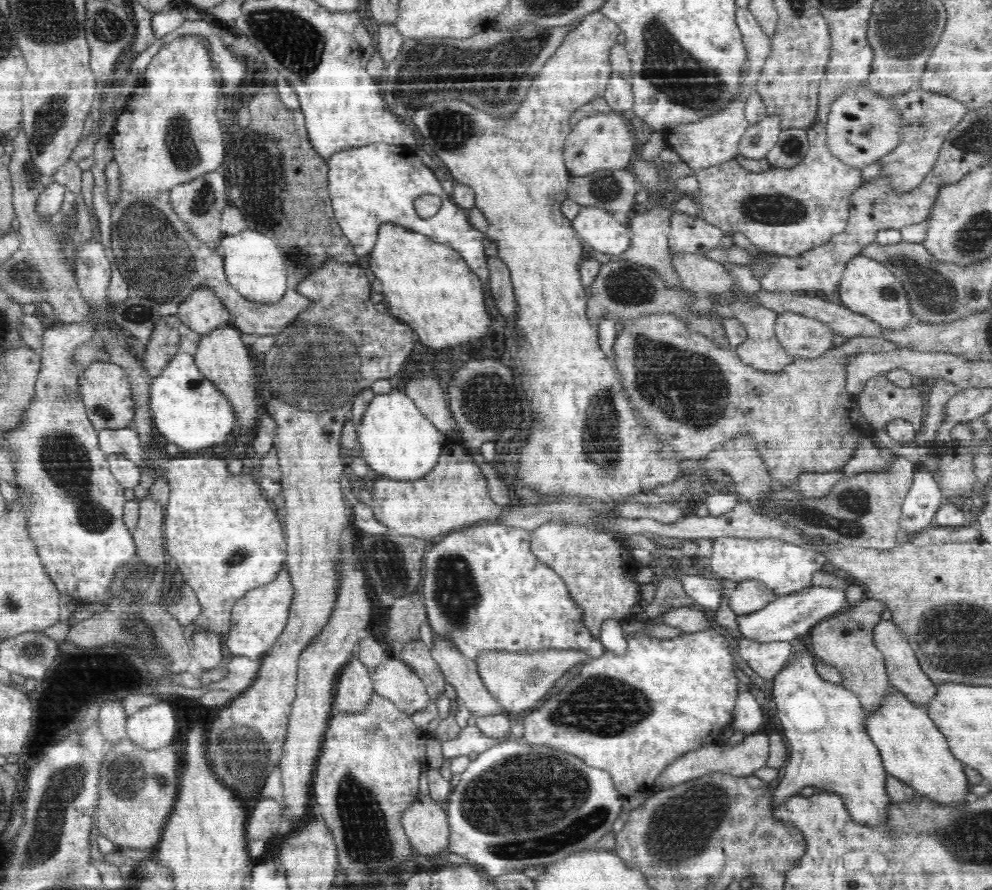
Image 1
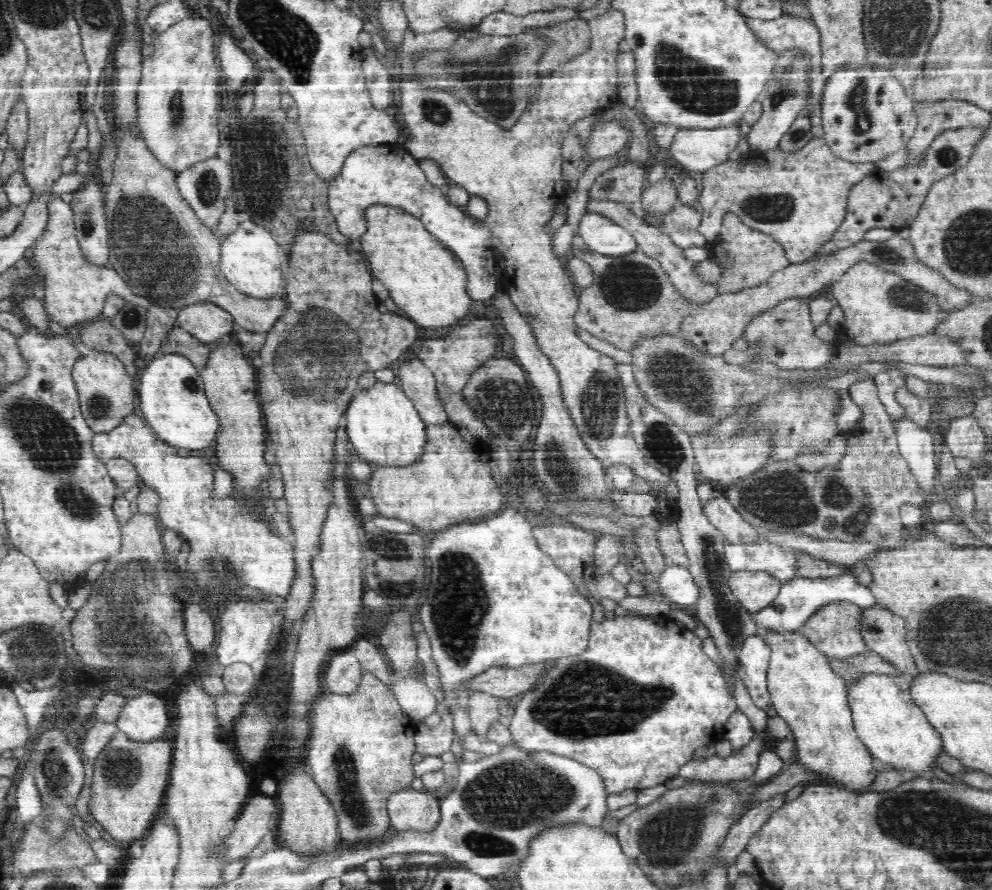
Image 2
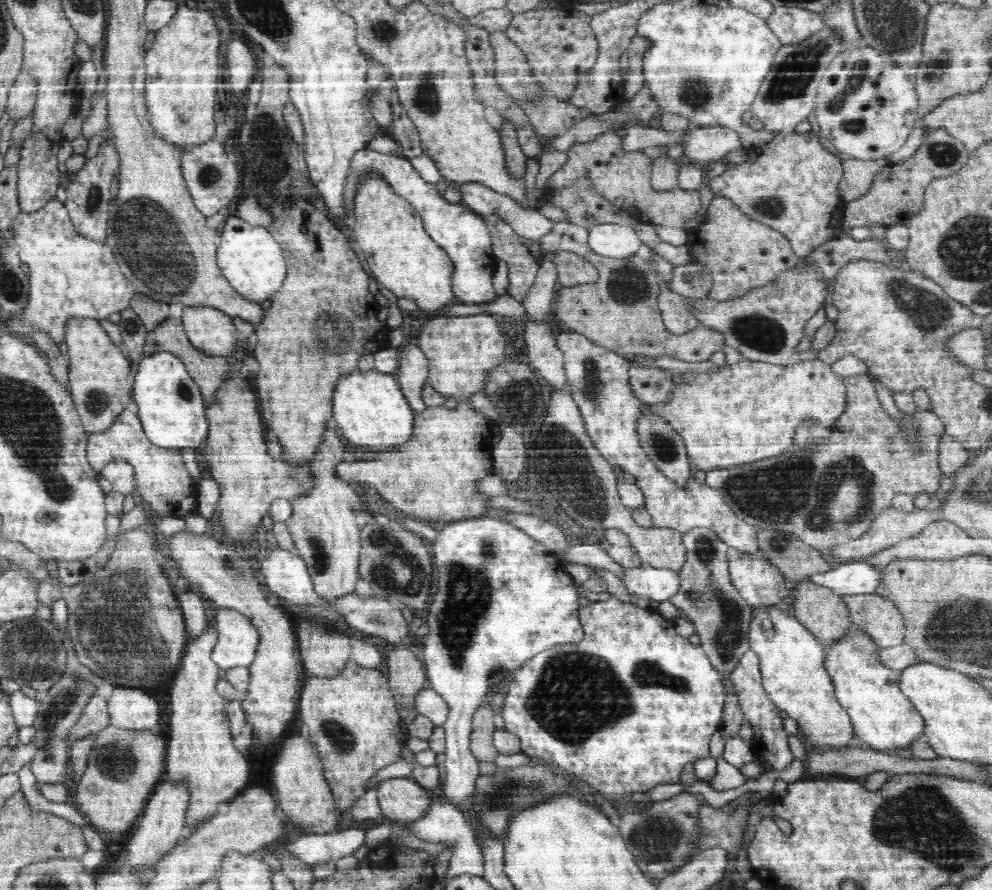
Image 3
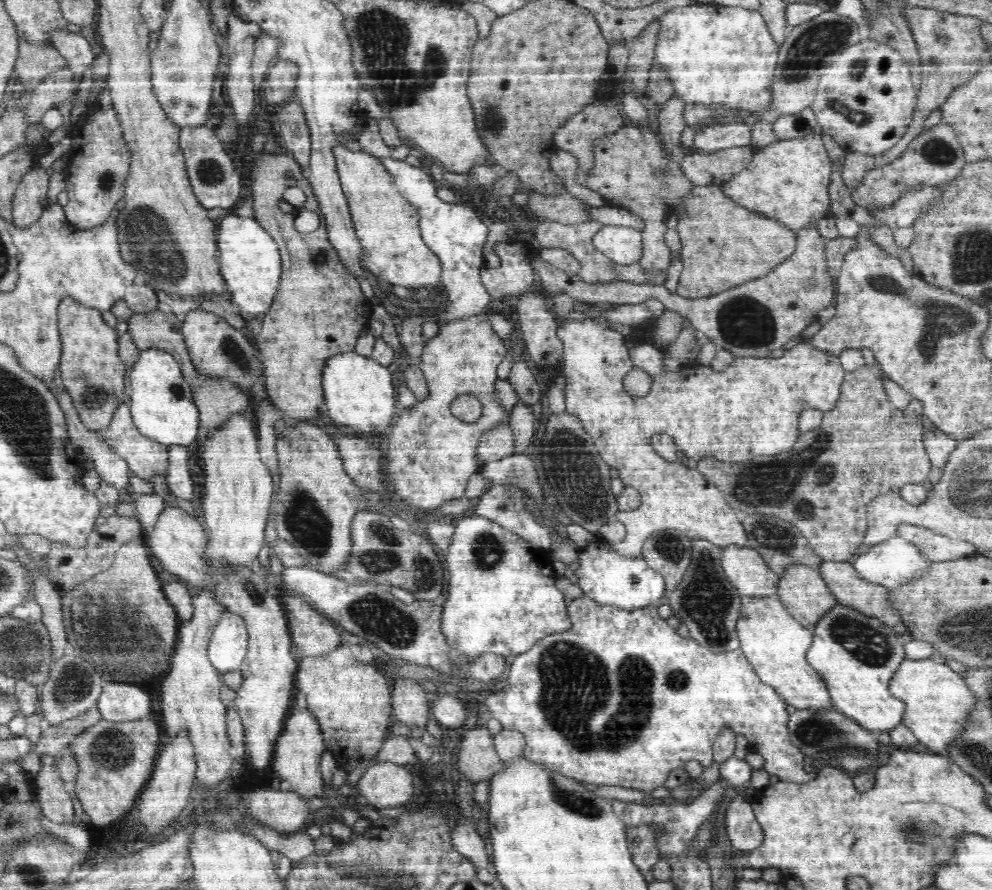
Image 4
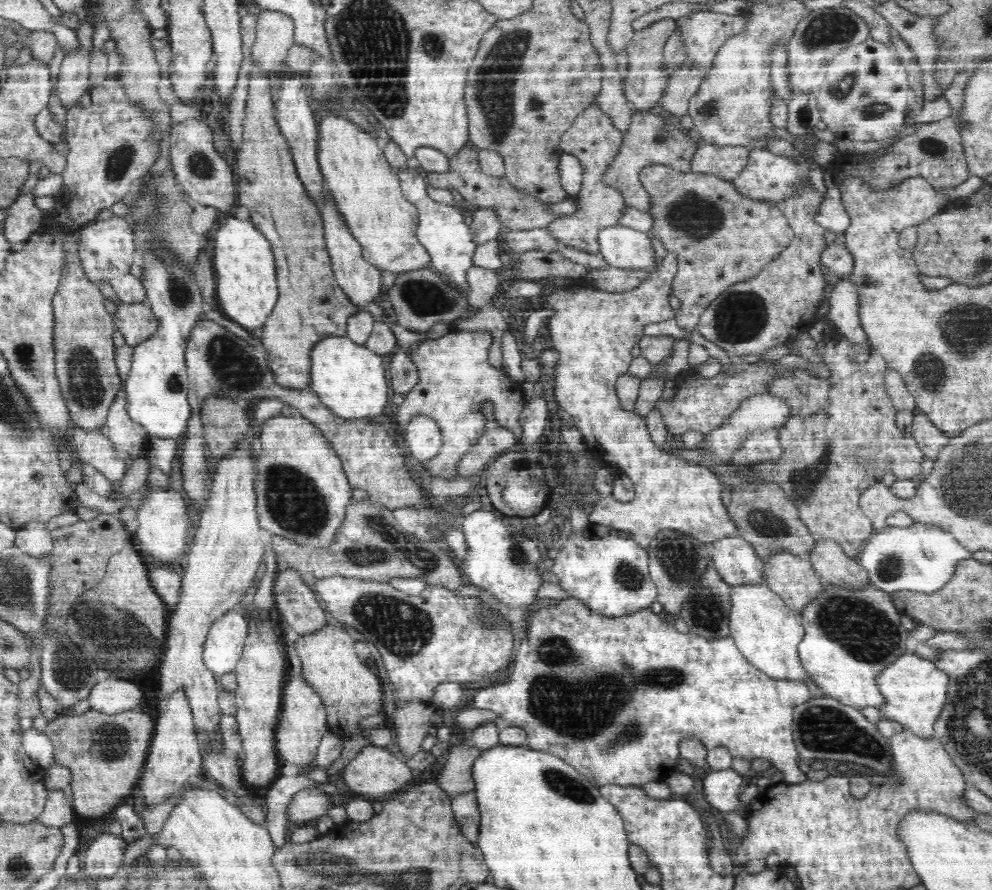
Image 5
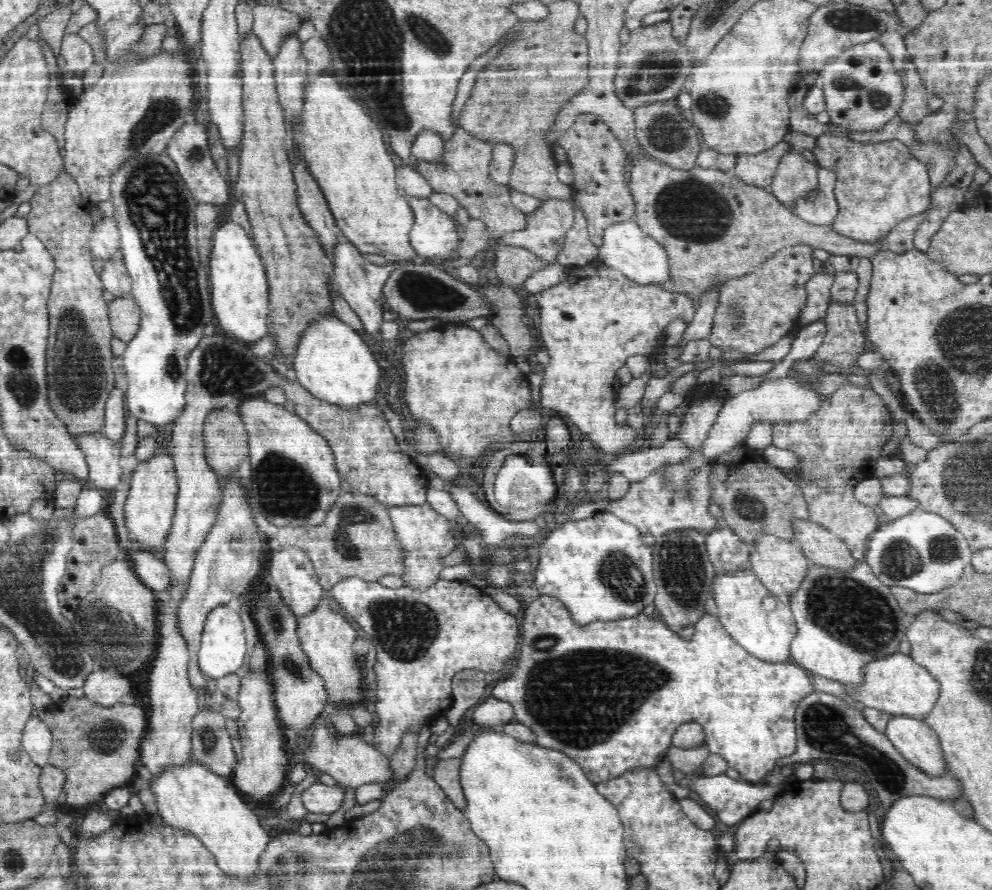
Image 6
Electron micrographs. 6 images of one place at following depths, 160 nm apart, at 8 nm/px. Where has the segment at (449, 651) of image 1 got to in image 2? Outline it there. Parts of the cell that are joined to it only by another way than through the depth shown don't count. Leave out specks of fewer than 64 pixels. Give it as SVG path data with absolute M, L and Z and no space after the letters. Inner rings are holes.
M472 691L468 696L468 715L473 732L481 740L487 738L488 728L501 717L499 712L501 700L486 692Z

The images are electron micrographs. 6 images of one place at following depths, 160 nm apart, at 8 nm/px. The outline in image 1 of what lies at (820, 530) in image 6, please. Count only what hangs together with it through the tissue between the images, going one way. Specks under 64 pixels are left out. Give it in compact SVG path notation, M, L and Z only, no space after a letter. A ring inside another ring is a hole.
M880 620L873 630L873 641L877 649L883 654L886 672L893 684L893 689L904 693L914 705L928 706L932 698L936 697L937 686L934 681L921 669L912 647L909 645L906 633L893 621Z

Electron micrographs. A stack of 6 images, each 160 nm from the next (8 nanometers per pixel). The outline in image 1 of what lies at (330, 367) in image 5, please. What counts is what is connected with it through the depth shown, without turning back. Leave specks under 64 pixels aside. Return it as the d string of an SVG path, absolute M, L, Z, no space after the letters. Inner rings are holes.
M392 389L388 394L375 394L364 411L362 420L357 424L358 445L363 450L363 457L368 466L374 469L378 476L392 478L400 482L414 482L430 474L441 456L441 450L448 442L446 433L438 430L417 409L404 391Z

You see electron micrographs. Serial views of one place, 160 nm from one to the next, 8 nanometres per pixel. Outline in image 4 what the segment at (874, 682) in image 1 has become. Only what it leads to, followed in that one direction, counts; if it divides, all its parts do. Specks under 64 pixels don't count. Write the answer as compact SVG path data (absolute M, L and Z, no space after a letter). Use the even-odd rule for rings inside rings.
M790 566L786 573L780 575L776 595L784 603L789 614L802 626L814 628L838 604L834 593L821 577L819 567Z

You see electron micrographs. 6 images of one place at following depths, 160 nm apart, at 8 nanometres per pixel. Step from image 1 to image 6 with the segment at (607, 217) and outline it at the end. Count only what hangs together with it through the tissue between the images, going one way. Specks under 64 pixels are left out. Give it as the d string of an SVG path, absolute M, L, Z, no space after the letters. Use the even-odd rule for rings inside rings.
M626 221L610 225L602 236L602 246L599 247L599 260L603 264L619 270L630 281L638 285L663 286L671 280L668 253L654 238L647 235L638 223Z

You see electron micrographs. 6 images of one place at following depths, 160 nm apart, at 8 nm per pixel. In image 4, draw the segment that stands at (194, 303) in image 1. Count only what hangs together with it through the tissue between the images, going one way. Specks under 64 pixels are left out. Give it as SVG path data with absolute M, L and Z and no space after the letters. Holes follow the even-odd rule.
M208 310L189 311L182 316L181 331L194 368L209 378L229 379L242 390L252 388L262 380L262 363L252 344L244 337L245 331L235 329L225 318Z

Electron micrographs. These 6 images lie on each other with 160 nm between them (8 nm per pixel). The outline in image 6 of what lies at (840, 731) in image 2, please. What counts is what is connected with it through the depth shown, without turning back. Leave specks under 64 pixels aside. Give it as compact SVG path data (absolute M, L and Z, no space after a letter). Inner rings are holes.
M751 568L717 573L712 588L720 623L747 653L774 664L792 661L789 644L797 626L785 599L772 594Z

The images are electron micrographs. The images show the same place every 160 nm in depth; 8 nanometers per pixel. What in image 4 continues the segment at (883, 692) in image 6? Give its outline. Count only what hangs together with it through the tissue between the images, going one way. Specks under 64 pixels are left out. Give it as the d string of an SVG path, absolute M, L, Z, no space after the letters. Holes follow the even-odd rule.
M905 658L890 679L889 693L906 705L902 724L919 740L922 749L944 755L955 738L969 728L969 712L976 699L959 673L938 658L912 660Z

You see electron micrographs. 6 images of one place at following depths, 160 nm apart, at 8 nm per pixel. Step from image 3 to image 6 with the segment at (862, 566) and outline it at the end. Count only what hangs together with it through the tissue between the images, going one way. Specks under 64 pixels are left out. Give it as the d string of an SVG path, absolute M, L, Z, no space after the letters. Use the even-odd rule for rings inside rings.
M916 509L898 520L882 521L870 536L864 561L870 565L874 576L888 588L902 587L922 594L932 594L953 585L962 576L964 568L971 565L973 554L967 539L952 523L938 514Z

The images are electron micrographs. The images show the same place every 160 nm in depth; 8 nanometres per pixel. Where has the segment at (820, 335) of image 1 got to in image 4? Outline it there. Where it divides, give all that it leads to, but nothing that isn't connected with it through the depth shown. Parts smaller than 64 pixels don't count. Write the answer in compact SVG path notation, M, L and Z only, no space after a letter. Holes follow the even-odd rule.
M814 225L809 229L800 229L796 238L794 254L775 266L766 277L704 298L682 298L667 284L587 284L577 275L571 276L544 262L539 253L533 253L528 259L537 274L535 288L541 289L544 294L567 294L587 304L631 305L648 300L660 301L665 310L688 317L690 324L709 337L709 342L717 345L720 350L727 350L735 357L762 358L768 357L772 350L782 348L788 340L801 336L809 322L815 320L821 310L830 306L834 298L836 284L832 282L824 256L826 239Z

